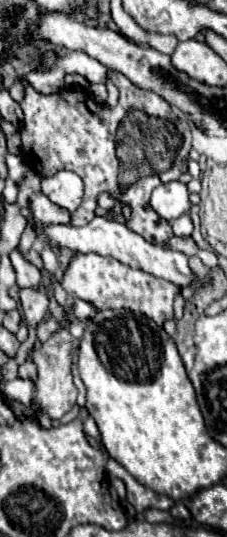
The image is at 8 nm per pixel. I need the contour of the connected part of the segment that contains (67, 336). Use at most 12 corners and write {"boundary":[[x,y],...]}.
{"boundary":[[61,324],[41,350],[35,402],[61,420],[77,400],[79,340]]}

